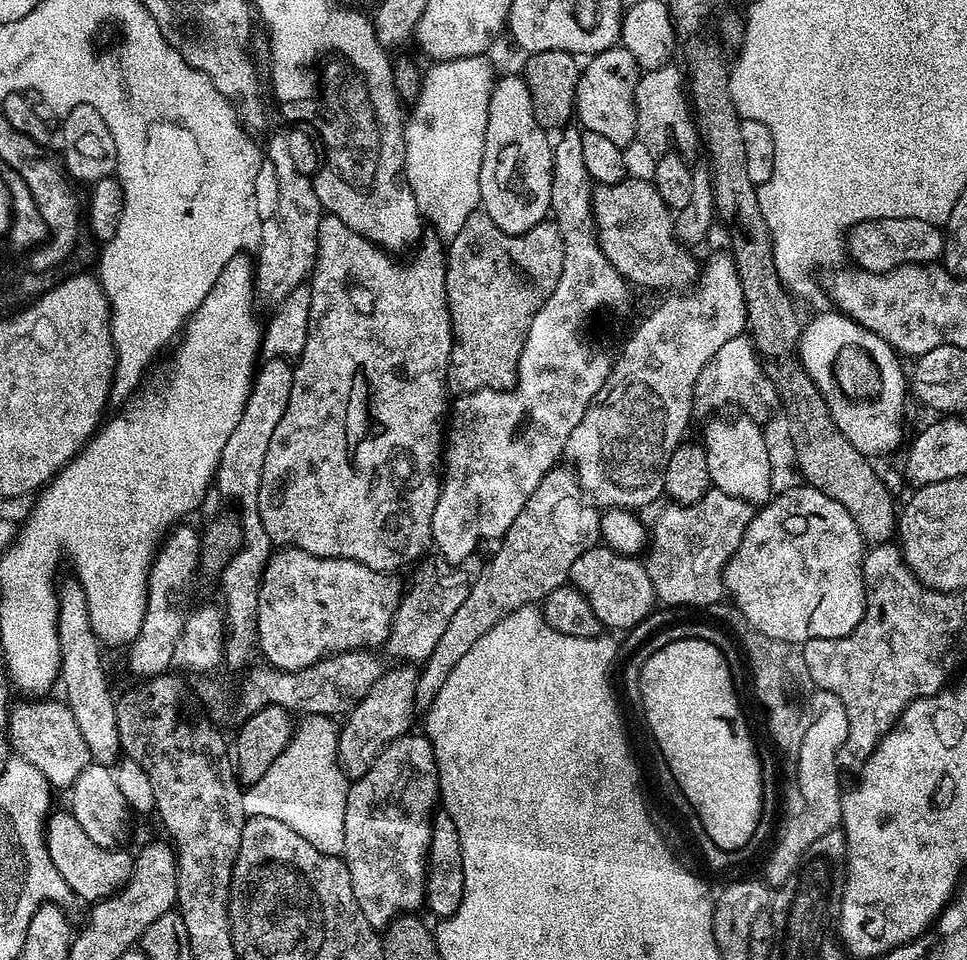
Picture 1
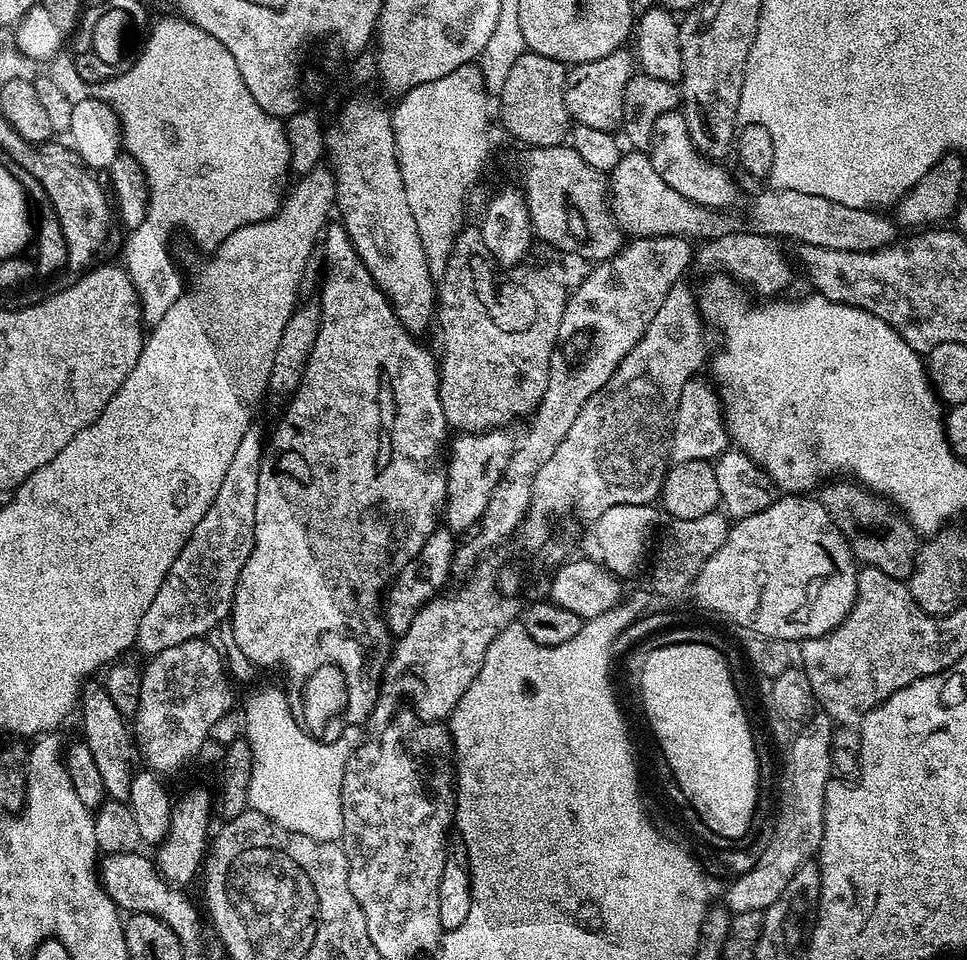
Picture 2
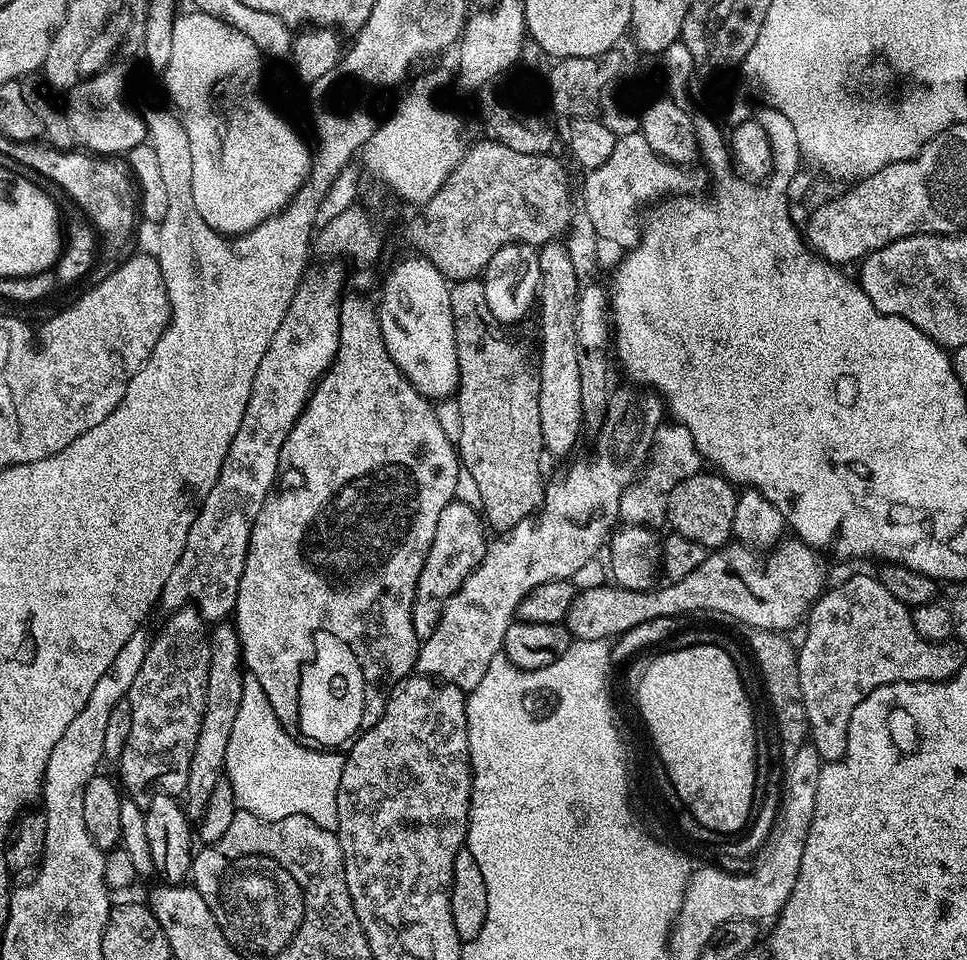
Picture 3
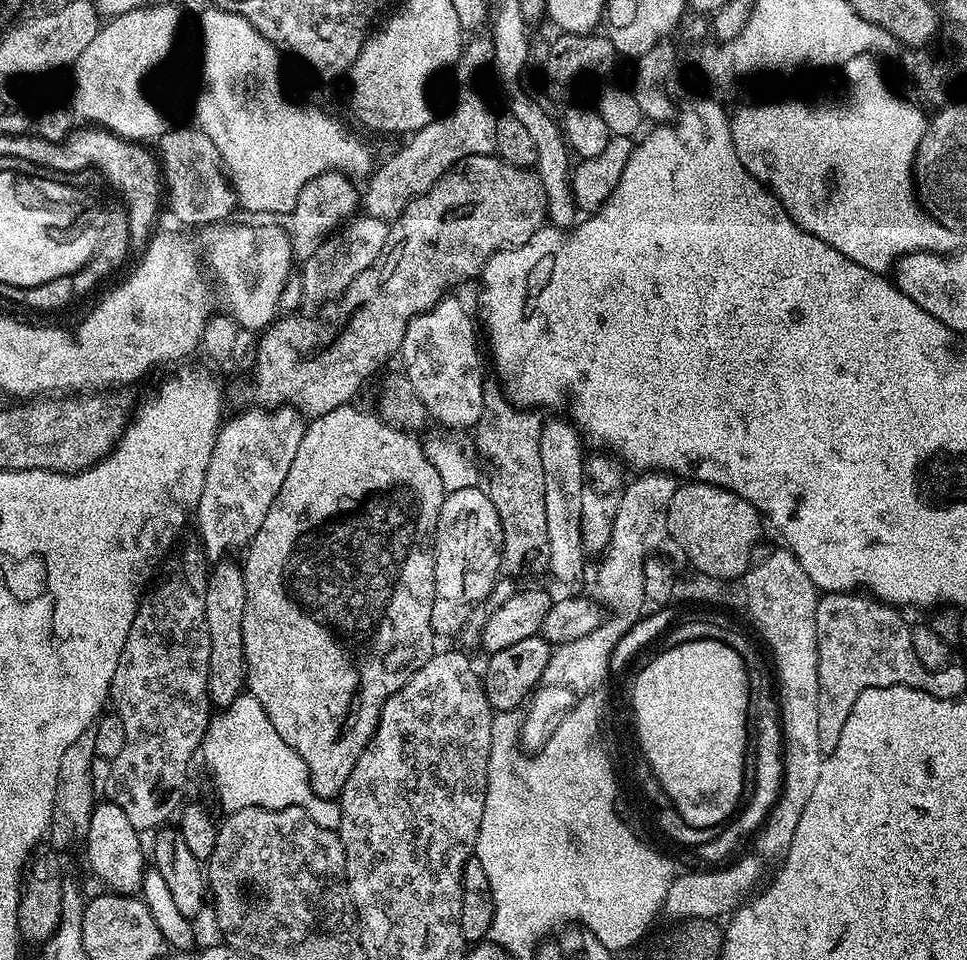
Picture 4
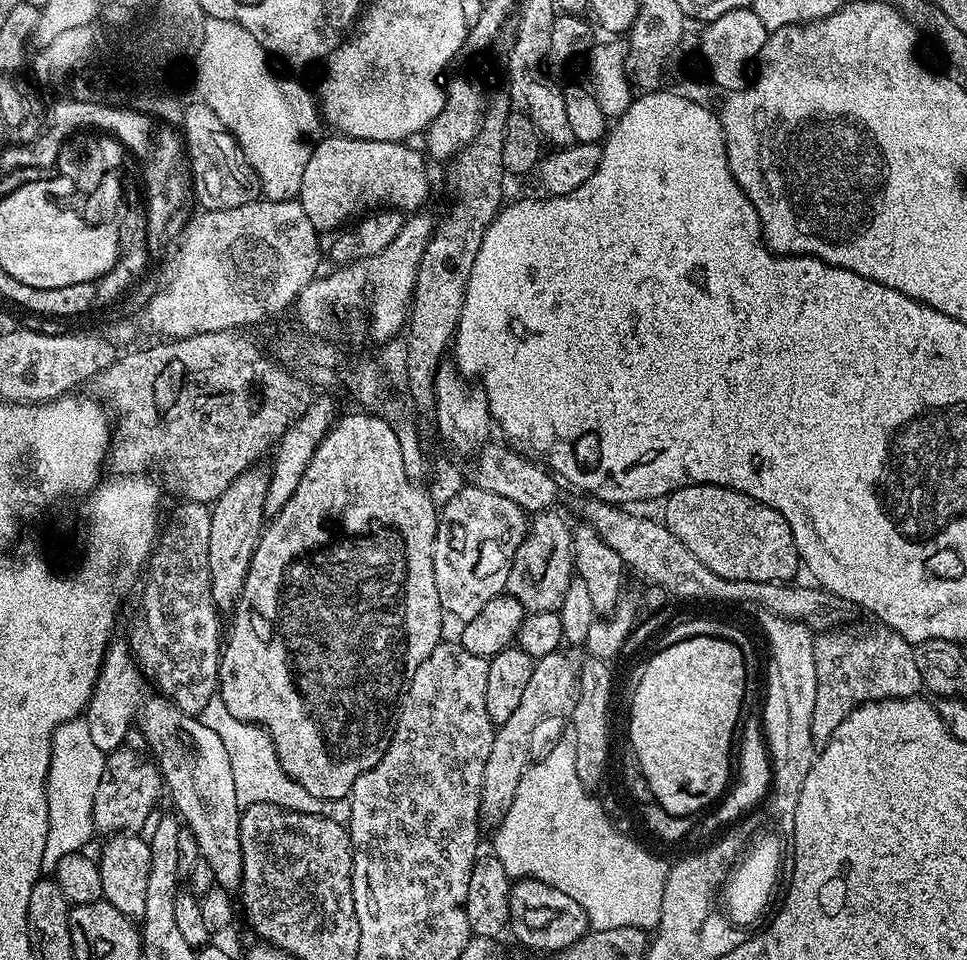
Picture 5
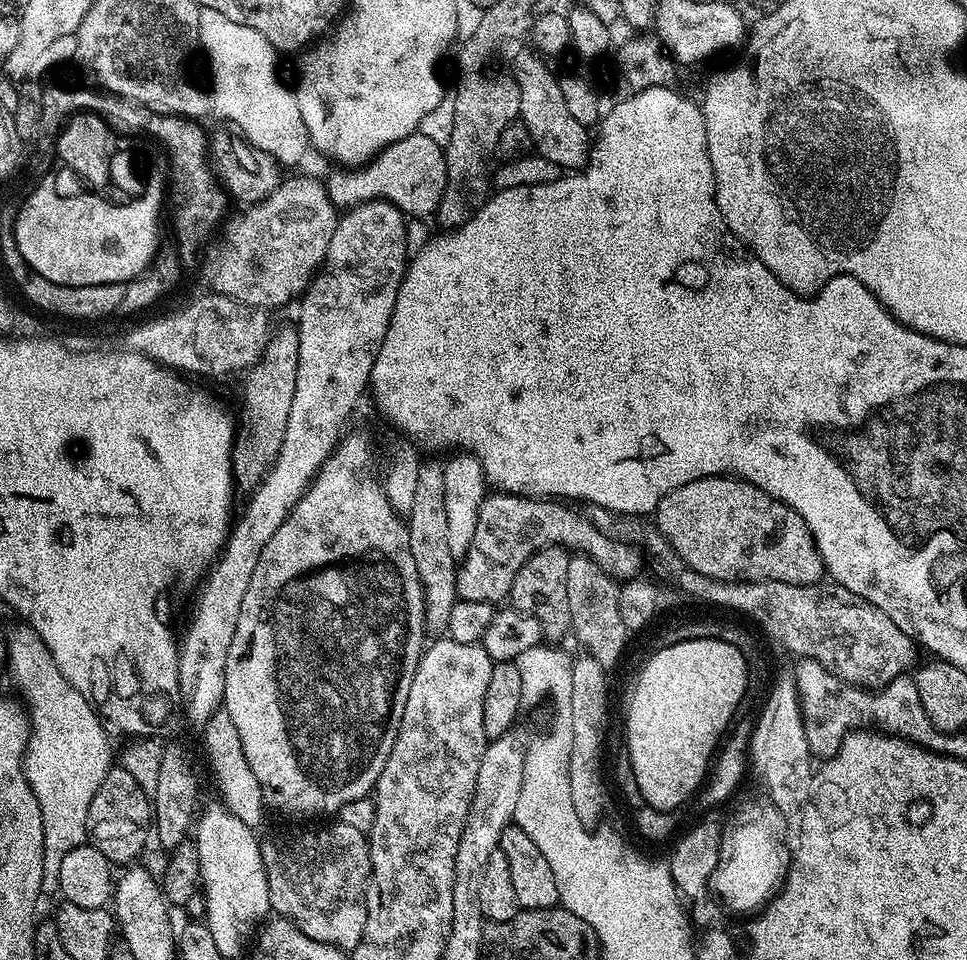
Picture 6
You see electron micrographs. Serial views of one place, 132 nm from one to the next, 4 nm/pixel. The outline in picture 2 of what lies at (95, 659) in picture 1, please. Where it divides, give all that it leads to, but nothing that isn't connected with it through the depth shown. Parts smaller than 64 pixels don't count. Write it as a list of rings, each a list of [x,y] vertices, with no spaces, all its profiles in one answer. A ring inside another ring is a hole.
[[[85,683],[78,701],[80,724],[84,727],[82,743],[90,750],[90,755],[94,758],[94,766],[98,766],[107,799],[127,801],[130,782],[134,775],[132,759],[134,761],[137,759],[138,749],[134,743],[133,733],[130,731],[129,721],[120,713],[118,706],[110,702],[110,694],[104,689],[103,683],[92,683]]]

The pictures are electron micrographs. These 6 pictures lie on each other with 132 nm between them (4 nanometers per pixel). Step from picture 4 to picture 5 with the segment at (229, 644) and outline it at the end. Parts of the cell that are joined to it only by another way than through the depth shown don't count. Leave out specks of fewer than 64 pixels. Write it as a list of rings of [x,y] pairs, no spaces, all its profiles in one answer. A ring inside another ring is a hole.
[[[253,466],[245,469],[222,490],[222,494],[211,505],[210,518],[210,594],[217,609],[231,609],[242,594],[254,550],[260,541],[260,533],[266,527],[266,490],[270,475],[267,467]]]

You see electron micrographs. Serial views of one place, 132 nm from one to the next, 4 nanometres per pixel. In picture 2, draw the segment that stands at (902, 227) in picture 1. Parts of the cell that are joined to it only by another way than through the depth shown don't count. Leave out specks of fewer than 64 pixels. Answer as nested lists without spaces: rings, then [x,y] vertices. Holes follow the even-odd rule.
[[[777,188],[760,192],[756,201],[752,204],[751,227],[765,236],[785,238],[789,236],[792,240],[801,240],[804,246],[813,244],[830,250],[846,250],[847,252],[877,252],[879,248],[886,248],[896,243],[898,239],[898,224],[891,215],[883,216],[885,213],[870,208],[855,208],[854,206],[842,206],[842,202],[834,202],[830,198],[822,198],[814,194],[802,194],[798,190],[786,190]]]

